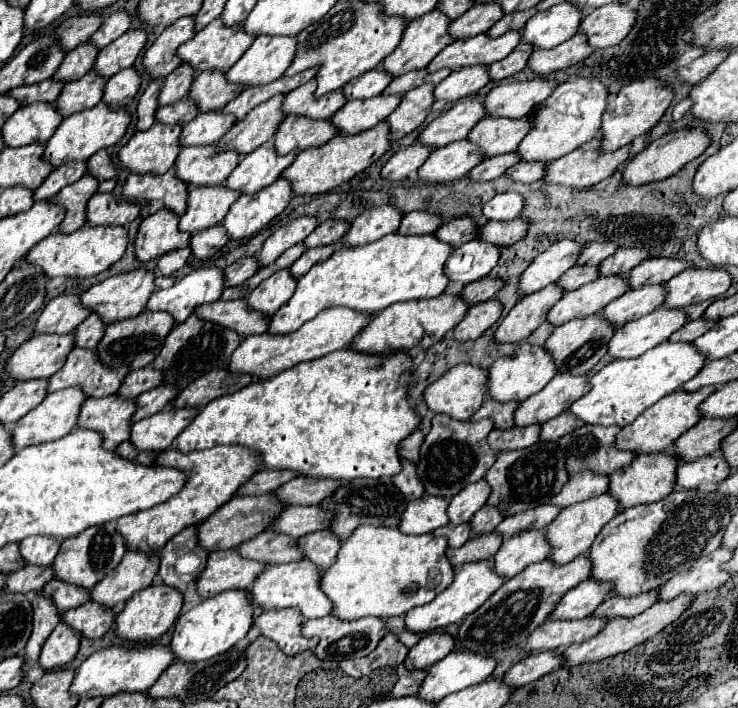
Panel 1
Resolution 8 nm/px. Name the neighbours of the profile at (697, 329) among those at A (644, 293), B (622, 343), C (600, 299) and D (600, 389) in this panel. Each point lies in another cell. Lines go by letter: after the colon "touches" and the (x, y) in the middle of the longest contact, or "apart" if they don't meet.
A: apart
B: touches (677, 330)
C: apart
D: touches (680, 340)

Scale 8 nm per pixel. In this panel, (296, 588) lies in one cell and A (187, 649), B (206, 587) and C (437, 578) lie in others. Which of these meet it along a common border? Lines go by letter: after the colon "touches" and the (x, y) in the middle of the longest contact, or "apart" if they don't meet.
A: touches (250, 597)
B: touches (256, 578)
C: touches (326, 593)

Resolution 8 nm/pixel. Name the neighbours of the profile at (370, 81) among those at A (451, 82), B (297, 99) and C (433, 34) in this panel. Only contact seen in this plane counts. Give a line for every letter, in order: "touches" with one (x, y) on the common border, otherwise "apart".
A: apart
B: touches (344, 94)
C: touches (386, 71)

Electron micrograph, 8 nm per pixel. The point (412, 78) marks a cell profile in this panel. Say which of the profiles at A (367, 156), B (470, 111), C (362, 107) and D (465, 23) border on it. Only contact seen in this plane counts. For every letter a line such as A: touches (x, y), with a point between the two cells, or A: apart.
A: apart
B: apart
C: touches (393, 94)
D: apart

